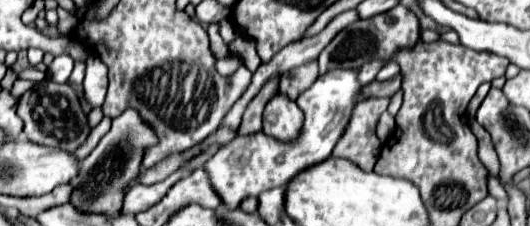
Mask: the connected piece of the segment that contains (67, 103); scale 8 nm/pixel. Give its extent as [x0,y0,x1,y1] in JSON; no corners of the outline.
[17,78,91,152]

